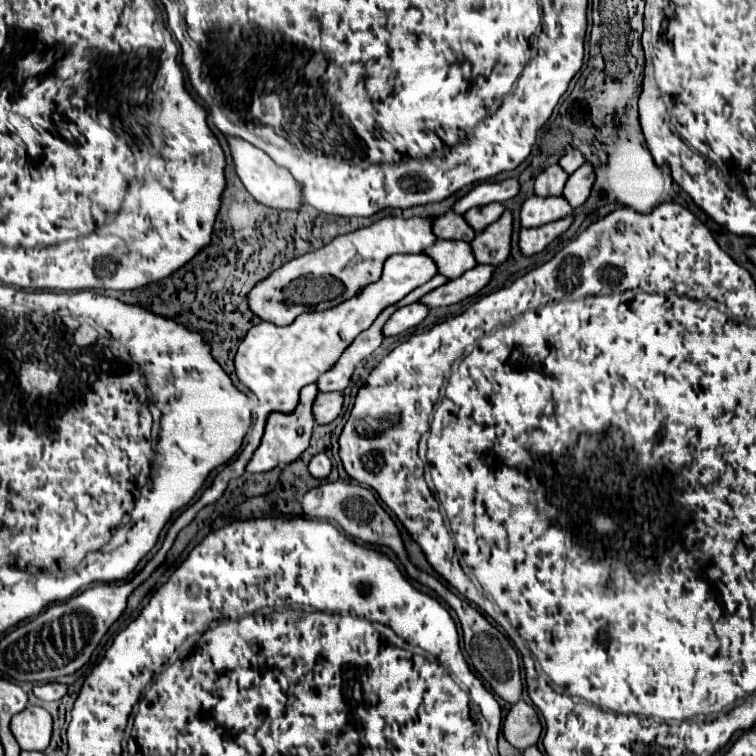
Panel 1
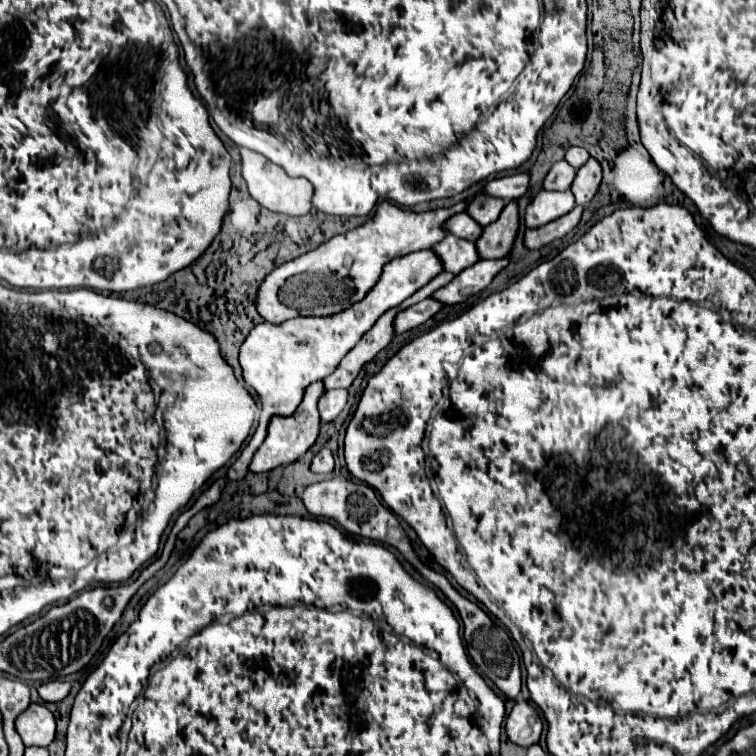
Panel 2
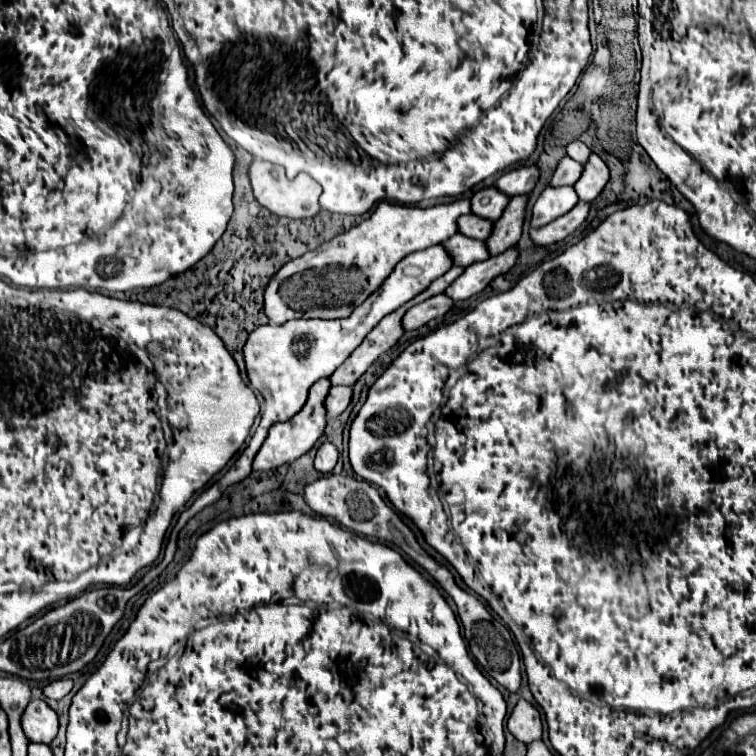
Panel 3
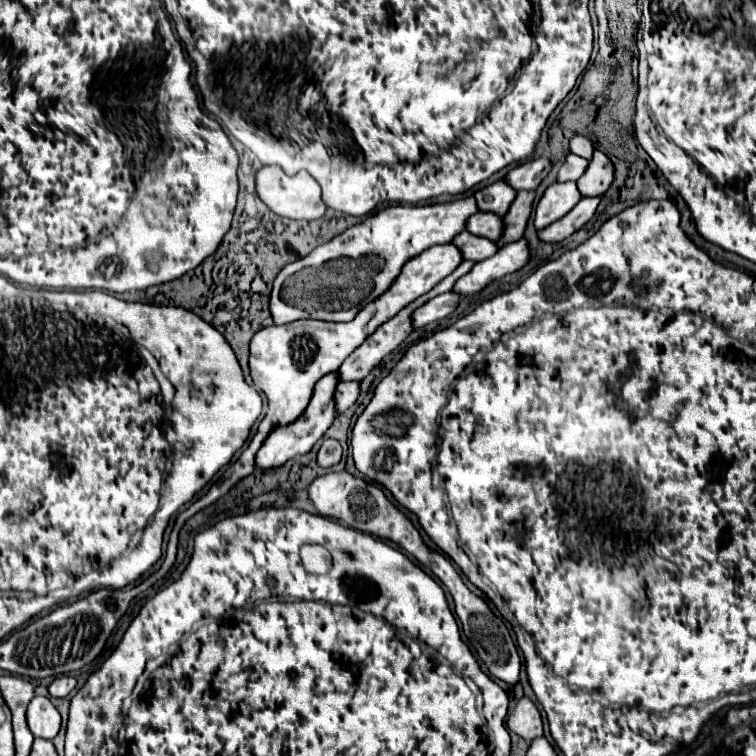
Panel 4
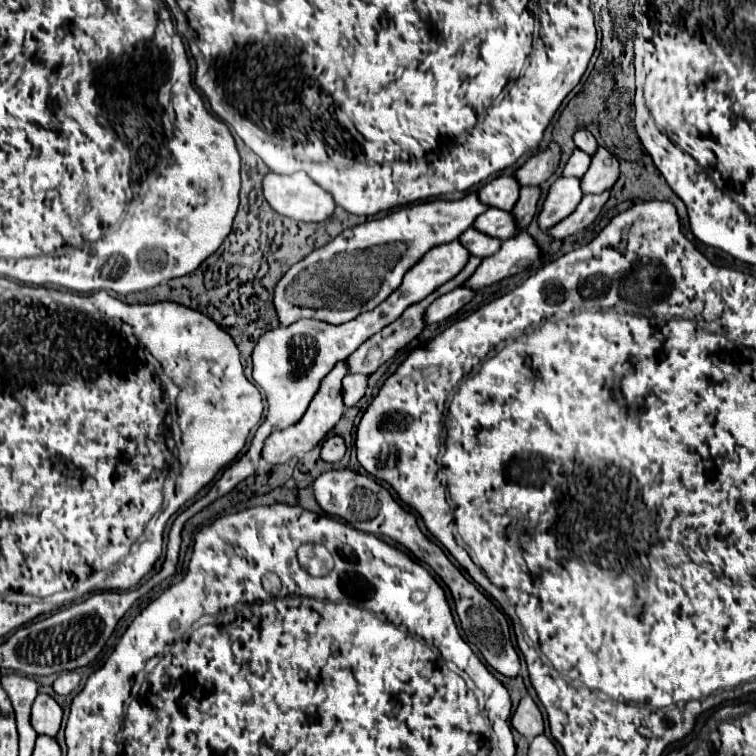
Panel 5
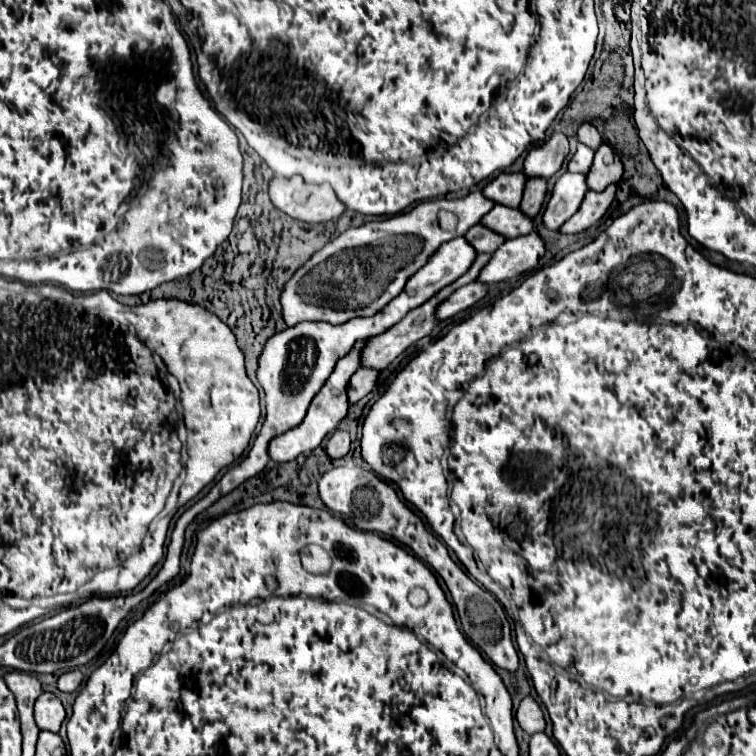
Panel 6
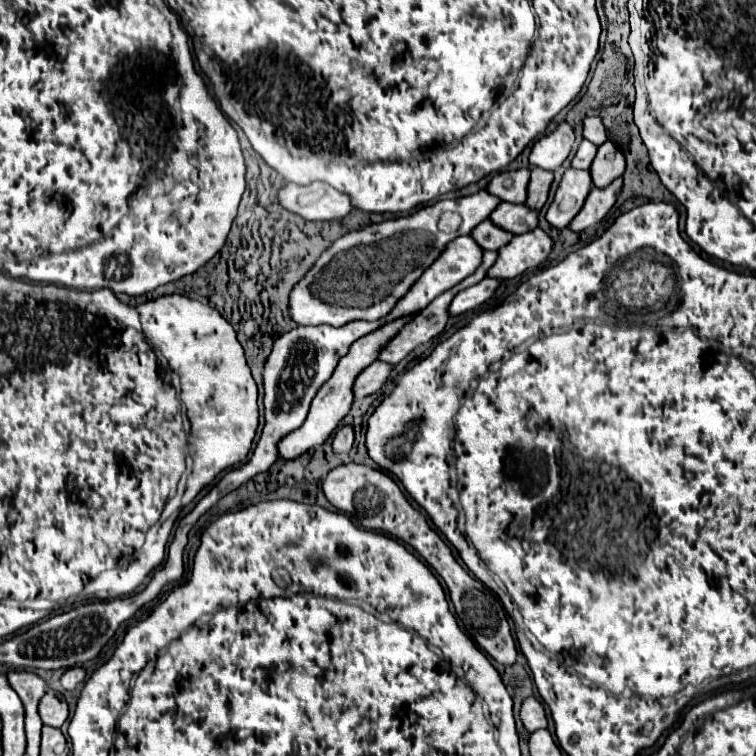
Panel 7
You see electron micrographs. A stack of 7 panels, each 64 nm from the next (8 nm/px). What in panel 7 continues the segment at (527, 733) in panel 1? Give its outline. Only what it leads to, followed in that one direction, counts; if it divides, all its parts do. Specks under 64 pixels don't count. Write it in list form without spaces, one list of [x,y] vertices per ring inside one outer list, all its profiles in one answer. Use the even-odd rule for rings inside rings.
[[[530,696],[530,698],[526,698],[526,700],[522,702],[520,720],[522,720],[524,728],[526,728],[530,734],[536,732],[536,730],[540,730],[540,728],[546,728],[546,726],[548,726],[546,712],[544,712],[542,704],[540,704],[534,696]]]

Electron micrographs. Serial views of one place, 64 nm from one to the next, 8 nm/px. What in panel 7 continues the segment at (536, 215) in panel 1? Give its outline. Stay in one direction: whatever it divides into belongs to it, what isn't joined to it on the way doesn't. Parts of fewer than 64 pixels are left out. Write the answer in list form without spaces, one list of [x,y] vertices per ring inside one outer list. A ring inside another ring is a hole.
[[[568,168],[560,180],[554,202],[546,212],[546,220],[554,228],[566,228],[572,222],[572,218],[580,212],[590,188],[592,188],[592,178],[588,170]]]

